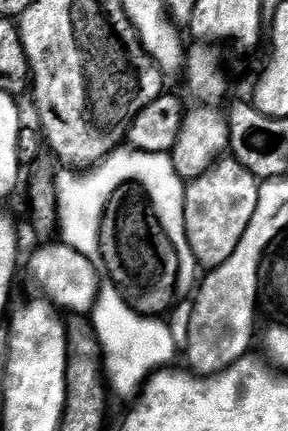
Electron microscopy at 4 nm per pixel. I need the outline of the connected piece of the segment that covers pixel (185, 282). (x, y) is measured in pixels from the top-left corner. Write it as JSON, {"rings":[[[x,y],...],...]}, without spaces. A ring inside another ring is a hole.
{"rings":[[[120,148],[98,164],[103,167],[103,194],[118,195],[120,191],[127,188],[122,186],[136,182],[139,185],[136,187],[141,188],[142,193],[154,203],[155,215],[159,217],[159,222],[165,228],[169,240],[179,250],[179,281],[184,287],[191,285],[194,287],[195,273],[200,273],[201,267],[189,242],[185,226],[185,200],[187,199],[185,180],[177,172],[170,153],[150,154],[144,150]]]}

